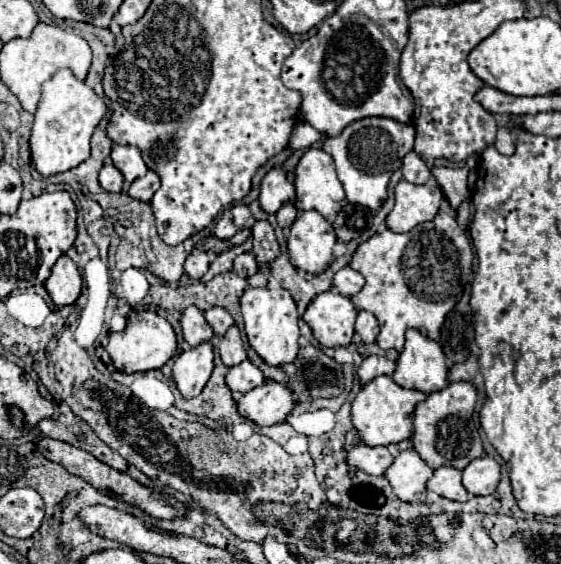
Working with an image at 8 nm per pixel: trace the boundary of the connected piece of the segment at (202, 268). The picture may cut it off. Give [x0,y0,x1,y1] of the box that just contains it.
[184,250,210,280]

